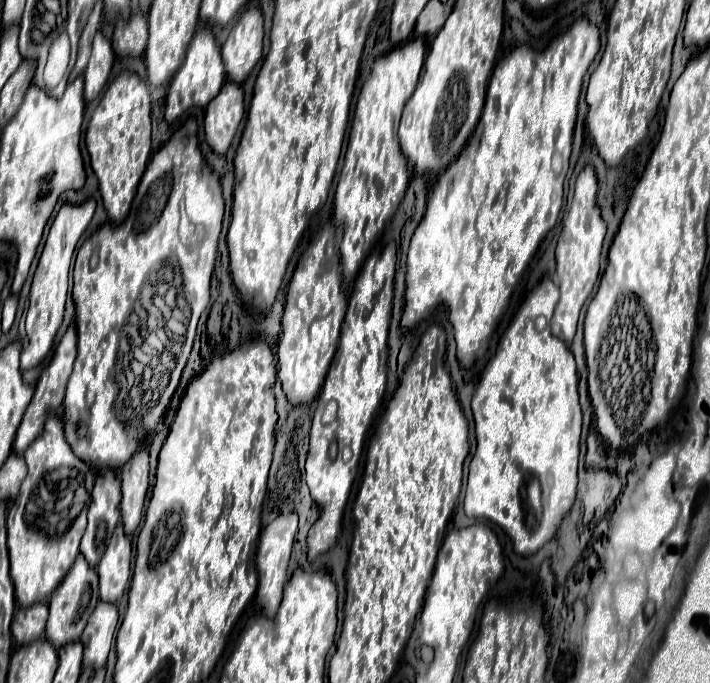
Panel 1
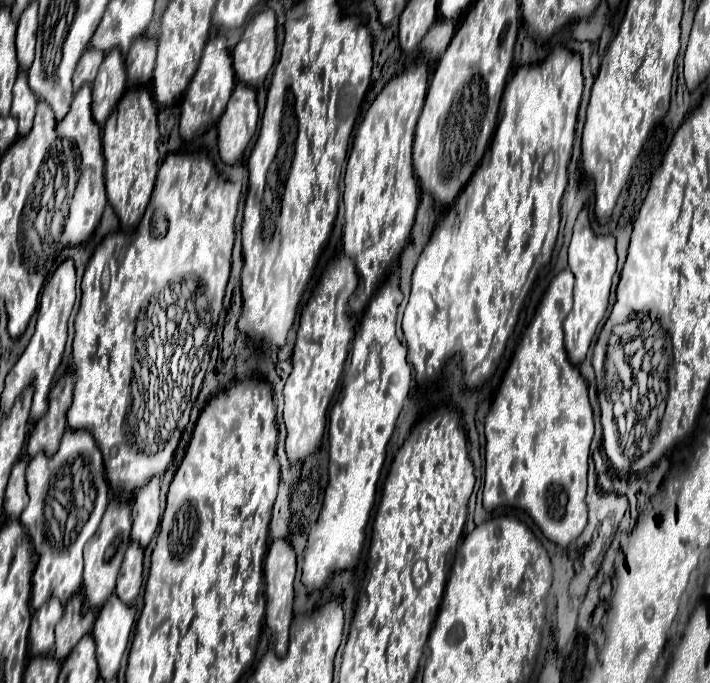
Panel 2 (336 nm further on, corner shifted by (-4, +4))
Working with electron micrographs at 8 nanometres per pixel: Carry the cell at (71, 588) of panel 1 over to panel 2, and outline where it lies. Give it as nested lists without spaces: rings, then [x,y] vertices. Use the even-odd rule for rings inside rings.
[[[74,594],[64,608],[64,616],[58,622],[56,628],[56,648],[54,658],[58,662],[64,662],[64,658],[72,652],[72,648],[78,644],[78,640],[92,630],[94,614],[82,614],[82,594]]]

